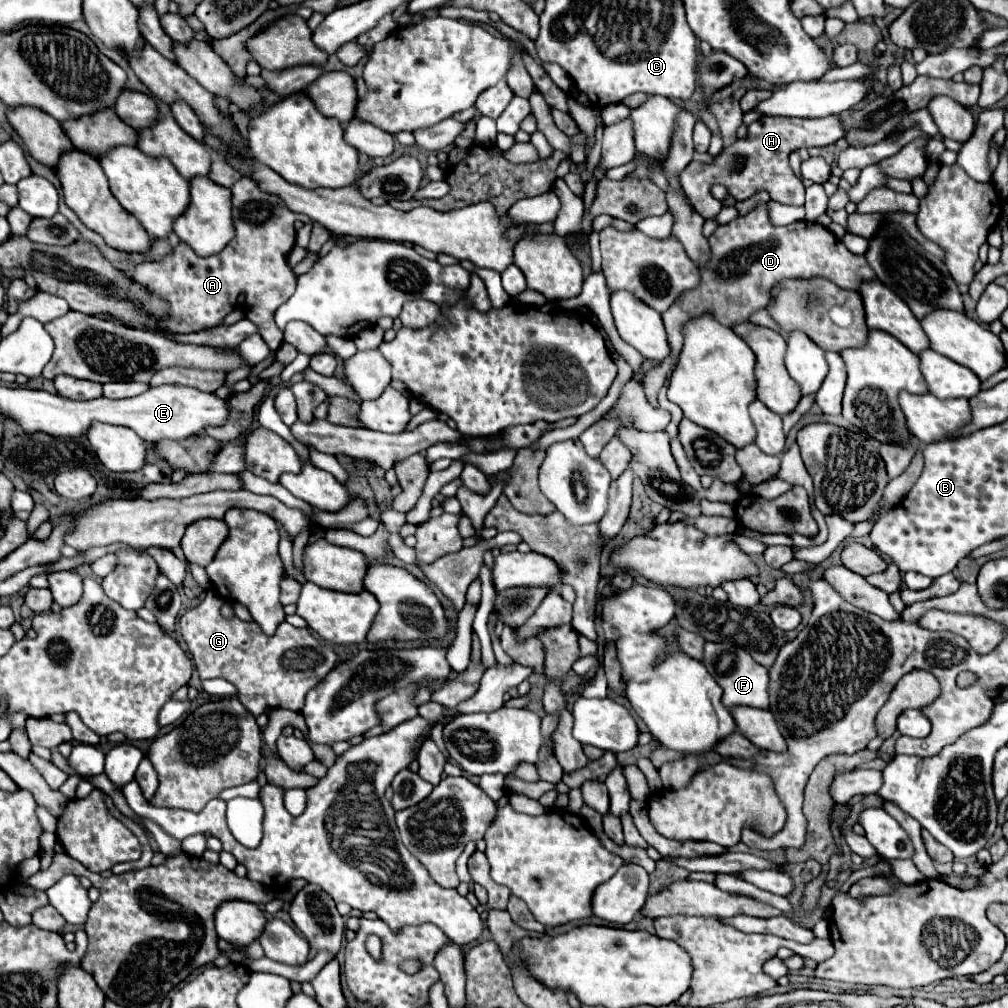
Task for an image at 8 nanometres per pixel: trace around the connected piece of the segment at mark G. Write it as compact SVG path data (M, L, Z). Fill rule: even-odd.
M209 590L205 600L179 618L181 636L193 656L199 678L225 678L237 688L237 697L253 716L267 708L287 708L301 712L305 694L315 688L323 676L335 666L335 652L321 644L307 628L295 628L281 622L273 636L267 636L257 622L243 622L239 618L225 620L219 614L223 598Z

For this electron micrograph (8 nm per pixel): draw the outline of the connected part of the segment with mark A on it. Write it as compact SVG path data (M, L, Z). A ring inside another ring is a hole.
M241 178L239 182L233 184L231 188L233 192L233 220L235 220L235 228L237 234L231 240L231 244L227 244L227 248L223 248L223 252L215 254L215 256L207 256L207 258L199 258L187 244L179 244L171 256L165 256L161 260L155 262L145 262L139 264L135 268L135 272L131 274L131 278L139 284L143 284L145 288L149 288L151 292L163 296L165 300L169 300L171 304L171 312L167 314L167 328L171 332L199 332L205 328L213 328L219 326L223 322L223 318L233 312L235 308L235 300L239 294L245 294L246 318L249 318L255 324L259 324L259 330L267 332L259 332L263 336L263 340L267 342L267 346L271 350L277 350L283 342L283 332L279 332L279 328L275 328L275 324L271 324L271 314L293 296L295 292L295 274L291 272L291 268L287 268L285 260L291 252L291 248L295 246L295 222L311 222L307 216L303 214L295 214L287 208L287 204L269 192L263 192L259 188L259 184L251 178Z

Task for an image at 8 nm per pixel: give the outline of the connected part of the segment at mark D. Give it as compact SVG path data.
M765 206L755 208L747 216L735 218L733 222L719 226L713 236L709 236L709 244L713 260L707 268L701 268L701 284L693 290L683 292L675 300L675 304L671 304L671 308L661 314L671 352L665 360L639 376L643 392L651 406L659 406L657 394L665 384L667 372L671 370L675 356L681 352L681 326L687 320L711 312L725 326L741 324L749 320L753 312L769 306L769 302L773 300L773 288L783 280L825 278L845 290L855 292L859 292L863 282L875 280L875 272L867 268L867 260L849 252L833 232L817 222L807 220L793 222L789 226L773 226L767 218Z

